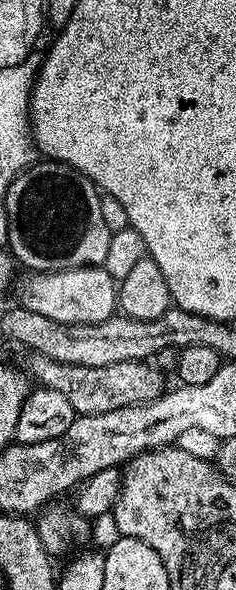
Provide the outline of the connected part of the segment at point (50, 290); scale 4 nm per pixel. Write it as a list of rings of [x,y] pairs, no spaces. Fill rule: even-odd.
[[[104,266],[72,268],[66,272],[39,272],[28,277],[24,307],[64,324],[98,324],[118,311],[118,285]]]

